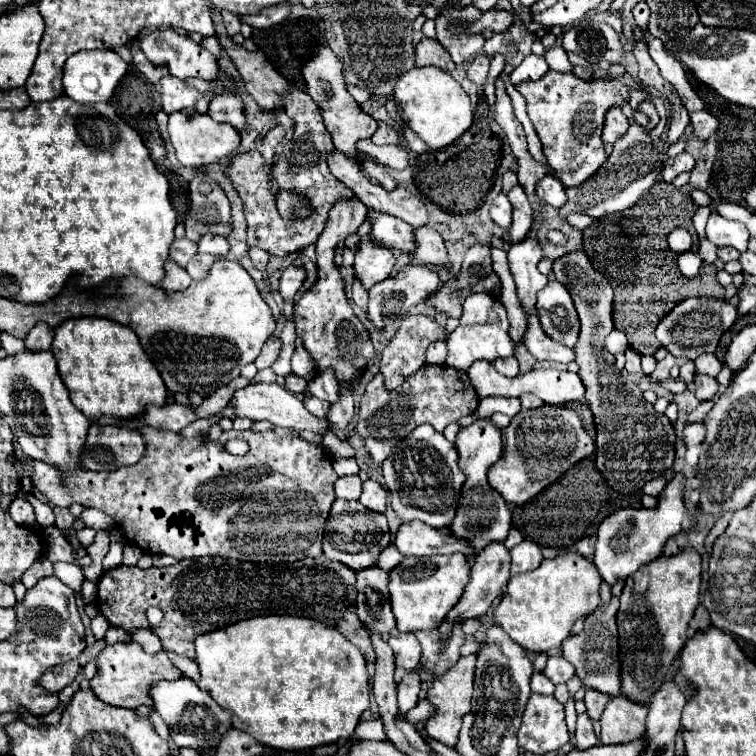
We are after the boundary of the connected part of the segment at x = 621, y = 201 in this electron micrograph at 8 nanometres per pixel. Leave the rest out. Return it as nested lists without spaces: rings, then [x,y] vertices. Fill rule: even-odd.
[[[630,120],[628,132],[614,142],[614,150],[606,158],[606,164],[602,164],[602,170],[598,170],[590,180],[584,180],[584,184],[578,184],[574,188],[566,188],[564,192],[568,196],[568,202],[558,208],[558,214],[566,218],[572,212],[588,214],[592,218],[602,218],[606,214],[622,212],[632,208],[656,182],[656,172],[662,168],[662,158],[668,144],[662,138],[652,138],[650,130],[642,128],[636,120]]]

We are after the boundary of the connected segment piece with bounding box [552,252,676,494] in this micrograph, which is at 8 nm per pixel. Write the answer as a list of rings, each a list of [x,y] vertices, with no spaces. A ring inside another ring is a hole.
[[[568,252],[562,258],[554,260],[552,272],[560,284],[564,284],[574,300],[574,306],[580,316],[580,338],[574,346],[576,362],[580,366],[578,374],[582,376],[582,382],[586,386],[586,400],[592,408],[594,422],[596,422],[596,468],[604,474],[606,482],[622,494],[630,494],[640,490],[650,478],[664,476],[674,462],[674,428],[668,422],[664,414],[658,414],[652,404],[648,404],[642,396],[642,390],[636,388],[636,384],[622,376],[622,372],[614,364],[614,356],[604,350],[604,338],[614,330],[612,324],[612,286],[606,280],[606,276],[598,270],[594,270],[592,262],[586,258],[584,252]]]

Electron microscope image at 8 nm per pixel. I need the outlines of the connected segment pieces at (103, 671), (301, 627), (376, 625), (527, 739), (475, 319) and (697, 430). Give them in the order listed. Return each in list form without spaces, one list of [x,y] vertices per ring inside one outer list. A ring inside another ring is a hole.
[[[118,642],[114,646],[106,646],[98,654],[98,670],[90,680],[90,688],[106,704],[120,708],[136,708],[140,704],[152,706],[154,700],[150,700],[150,688],[156,682],[178,678],[182,678],[182,672],[170,662],[166,650],[160,650],[158,654],[146,654],[144,648],[136,642]]]
[[[288,615],[256,616],[256,618],[242,620],[238,624],[232,624],[232,626],[214,630],[214,632],[206,632],[206,634],[196,638],[196,662],[200,666],[198,686],[202,690],[210,692],[214,702],[234,714],[234,722],[238,722],[238,726],[242,726],[240,730],[246,730],[260,744],[270,746],[270,748],[278,748],[278,750],[312,750],[312,748],[324,746],[324,744],[336,744],[338,740],[342,742],[342,740],[352,736],[360,714],[364,710],[368,710],[368,706],[370,706],[370,684],[366,680],[366,660],[364,660],[364,656],[338,630],[326,628],[324,624],[318,624],[318,620],[312,620],[312,618],[296,618],[296,616]]]
[[[378,566],[356,570],[356,610],[362,624],[372,630],[386,634],[394,630],[396,620],[390,610],[390,594],[388,594],[388,572]]]
[[[532,694],[518,730],[520,748],[534,754],[546,754],[562,748],[568,740],[564,706],[556,702],[554,696]]]
[[[486,290],[470,294],[464,300],[464,314],[460,318],[458,328],[448,336],[448,358],[446,364],[458,370],[468,370],[474,360],[494,362],[496,358],[508,358],[514,352],[514,342],[510,338],[510,324],[506,316],[506,308],[500,298]]]
[[[692,422],[692,424],[688,424],[686,430],[684,430],[686,446],[692,446],[692,444],[702,442],[704,436],[706,436],[706,432],[704,432],[704,422]]]

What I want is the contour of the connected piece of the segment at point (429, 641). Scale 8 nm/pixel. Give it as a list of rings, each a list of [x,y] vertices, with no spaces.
[[[454,624],[452,632],[450,632],[450,640],[446,640],[446,644],[442,644],[442,640],[438,640],[438,628],[414,632],[414,634],[422,646],[420,668],[430,672],[434,678],[442,676],[448,668],[452,668],[458,662],[460,648],[466,642],[462,624]]]

